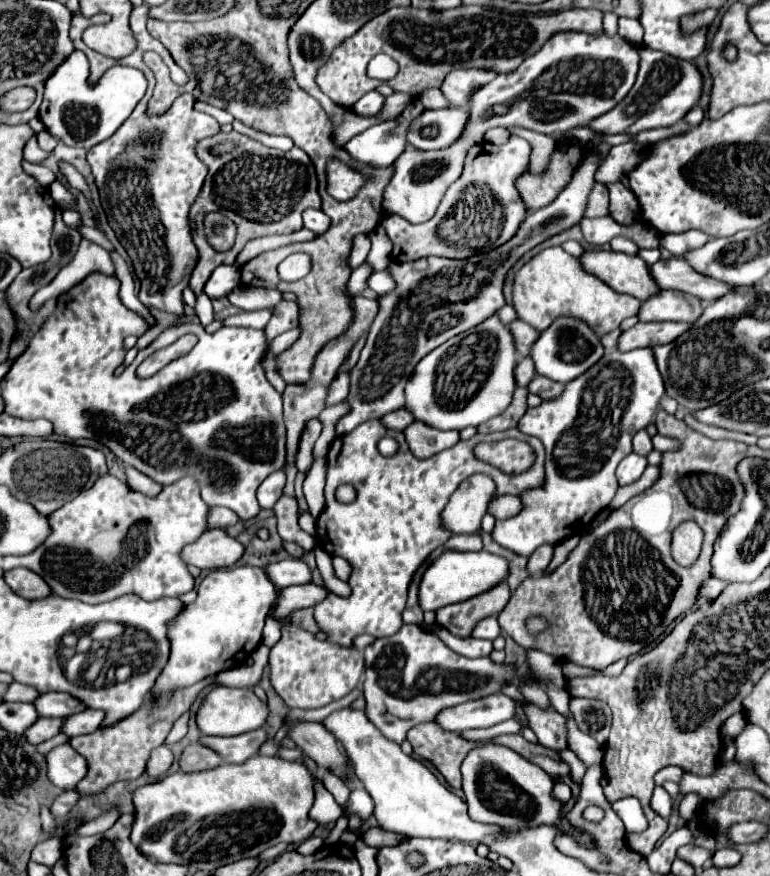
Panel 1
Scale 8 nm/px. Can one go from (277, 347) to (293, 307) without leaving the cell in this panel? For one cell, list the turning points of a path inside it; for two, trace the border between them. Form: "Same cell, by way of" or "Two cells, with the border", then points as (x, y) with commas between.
Two cells, with the border (268, 345), (277, 336), (291, 329), (299, 327)

